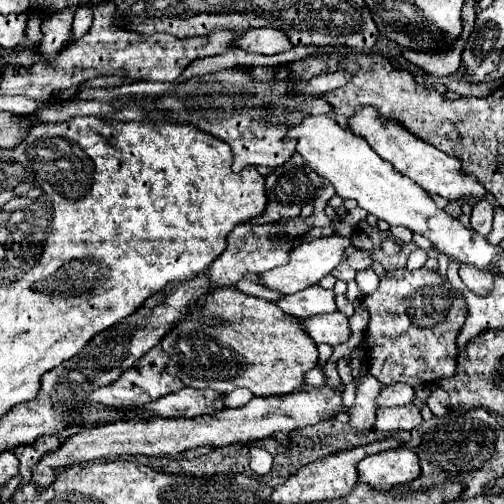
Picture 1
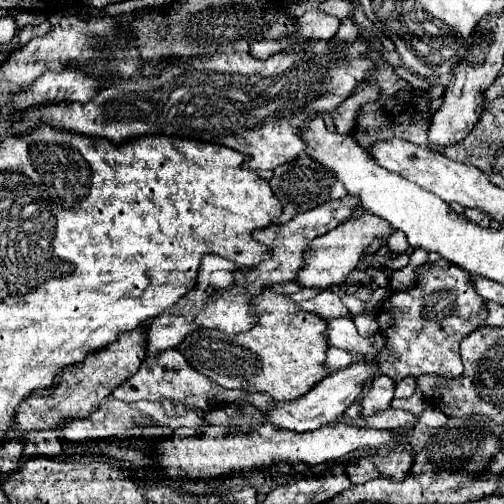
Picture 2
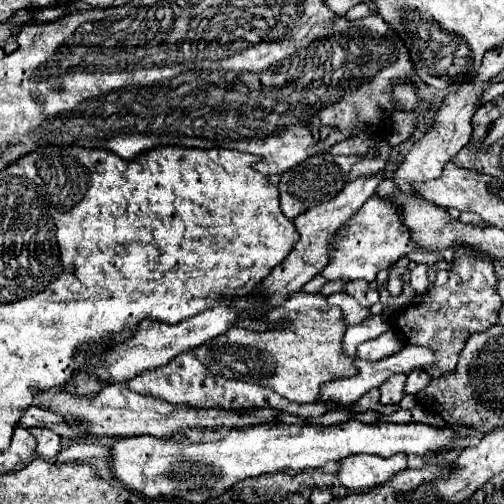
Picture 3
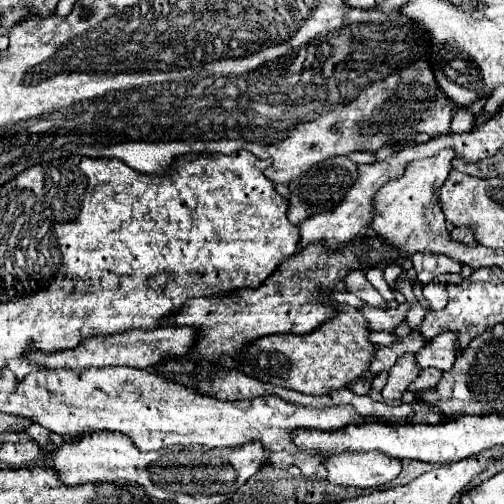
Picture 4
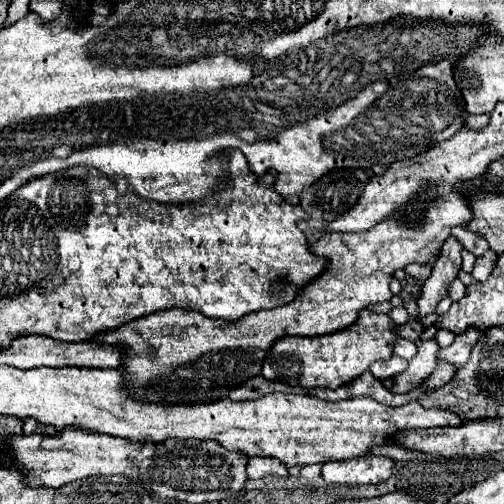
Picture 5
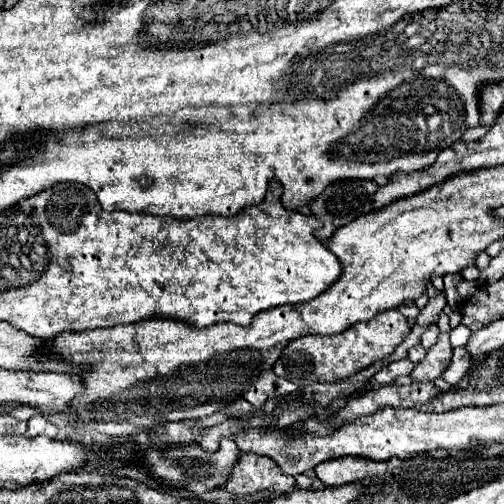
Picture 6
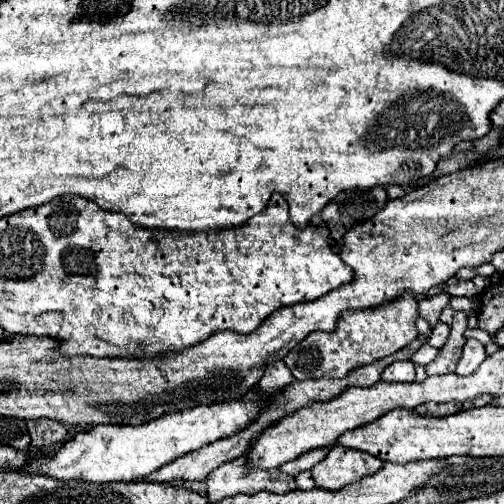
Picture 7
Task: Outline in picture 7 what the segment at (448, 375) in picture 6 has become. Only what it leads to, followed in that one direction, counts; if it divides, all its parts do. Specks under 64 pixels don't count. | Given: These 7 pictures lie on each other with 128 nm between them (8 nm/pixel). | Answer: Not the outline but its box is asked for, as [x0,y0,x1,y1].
[454,340,486,376]

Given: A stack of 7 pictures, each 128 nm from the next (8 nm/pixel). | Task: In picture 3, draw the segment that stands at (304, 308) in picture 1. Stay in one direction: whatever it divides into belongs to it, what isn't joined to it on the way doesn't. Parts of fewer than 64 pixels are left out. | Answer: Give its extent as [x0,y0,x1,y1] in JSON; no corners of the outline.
[326,292,370,324]

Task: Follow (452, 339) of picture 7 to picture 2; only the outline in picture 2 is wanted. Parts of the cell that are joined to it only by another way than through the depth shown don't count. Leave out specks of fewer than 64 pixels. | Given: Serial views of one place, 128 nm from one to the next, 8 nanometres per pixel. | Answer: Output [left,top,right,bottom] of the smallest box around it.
[362,376,394,416]

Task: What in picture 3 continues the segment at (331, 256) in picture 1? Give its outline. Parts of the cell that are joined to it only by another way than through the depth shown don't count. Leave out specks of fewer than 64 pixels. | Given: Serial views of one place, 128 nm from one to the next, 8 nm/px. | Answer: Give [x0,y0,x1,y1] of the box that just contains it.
[322,196,418,282]

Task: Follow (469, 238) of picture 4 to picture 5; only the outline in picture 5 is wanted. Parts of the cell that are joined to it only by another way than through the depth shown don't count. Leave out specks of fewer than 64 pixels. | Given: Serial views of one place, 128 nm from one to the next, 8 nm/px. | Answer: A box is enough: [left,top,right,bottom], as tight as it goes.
[418,236,464,316]

